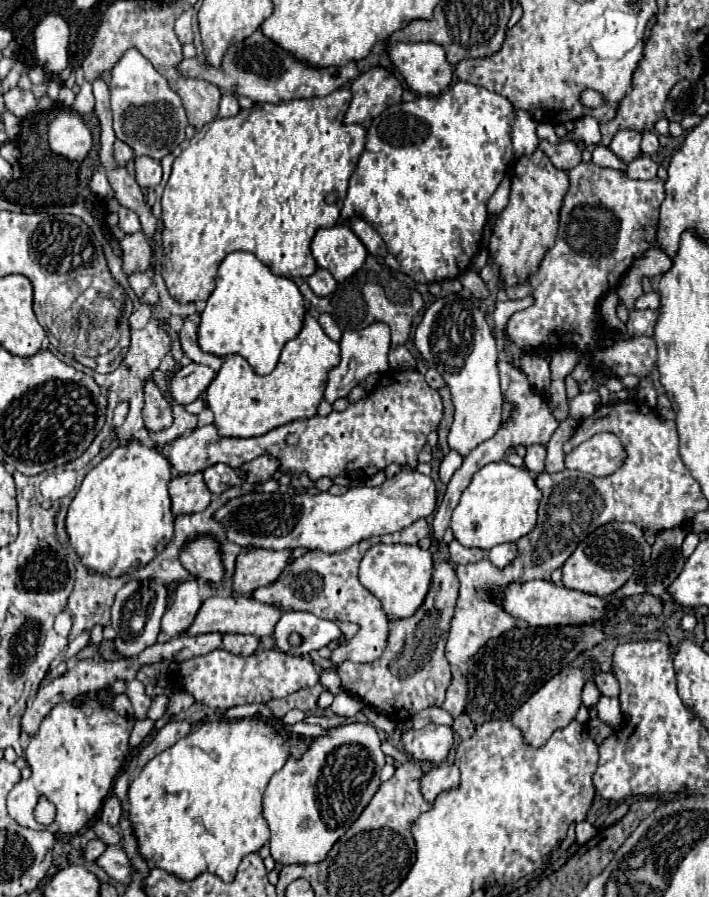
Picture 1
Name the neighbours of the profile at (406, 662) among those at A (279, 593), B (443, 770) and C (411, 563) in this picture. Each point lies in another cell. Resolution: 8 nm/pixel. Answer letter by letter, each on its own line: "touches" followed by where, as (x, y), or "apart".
A: touches (374, 659)
B: apart
C: touches (423, 600)

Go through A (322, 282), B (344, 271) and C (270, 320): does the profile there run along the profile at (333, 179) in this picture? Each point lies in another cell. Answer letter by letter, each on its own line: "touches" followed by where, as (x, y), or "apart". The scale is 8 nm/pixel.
A: touches (312, 273)
B: touches (311, 242)
C: touches (257, 259)

